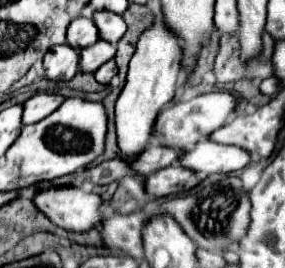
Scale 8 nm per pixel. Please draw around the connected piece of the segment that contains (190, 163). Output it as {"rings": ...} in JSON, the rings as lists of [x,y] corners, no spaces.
{"rings":[[[199,141],[195,149],[185,151],[179,157],[179,165],[191,169],[199,178],[206,178],[211,173],[233,173],[249,163],[249,153],[213,141]]]}

